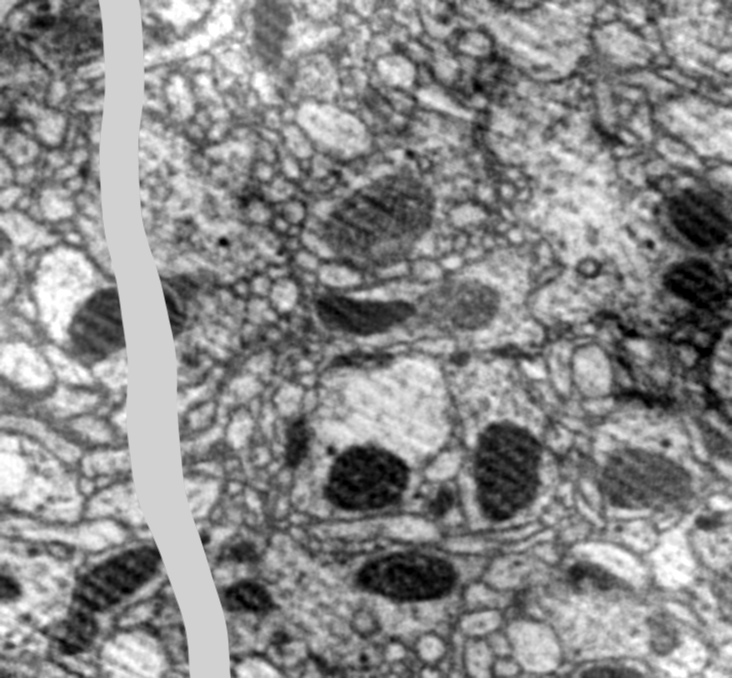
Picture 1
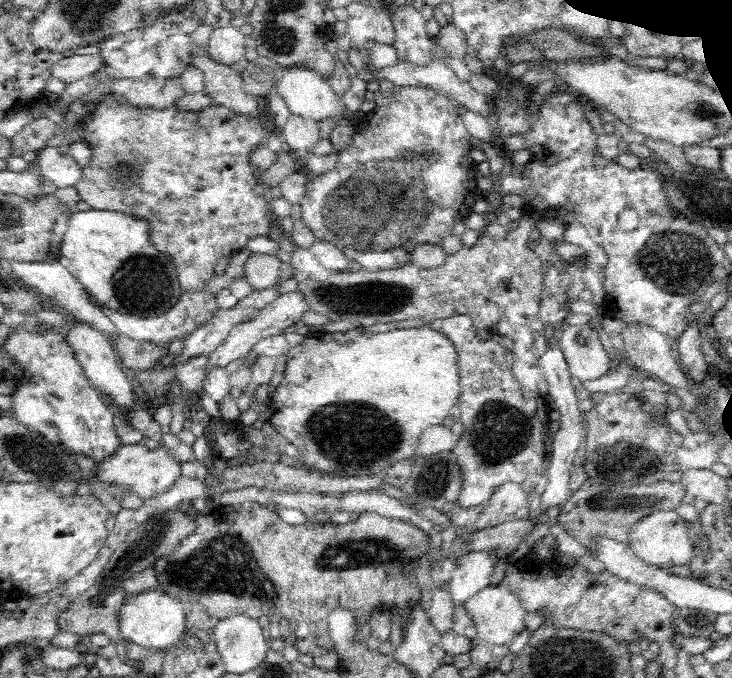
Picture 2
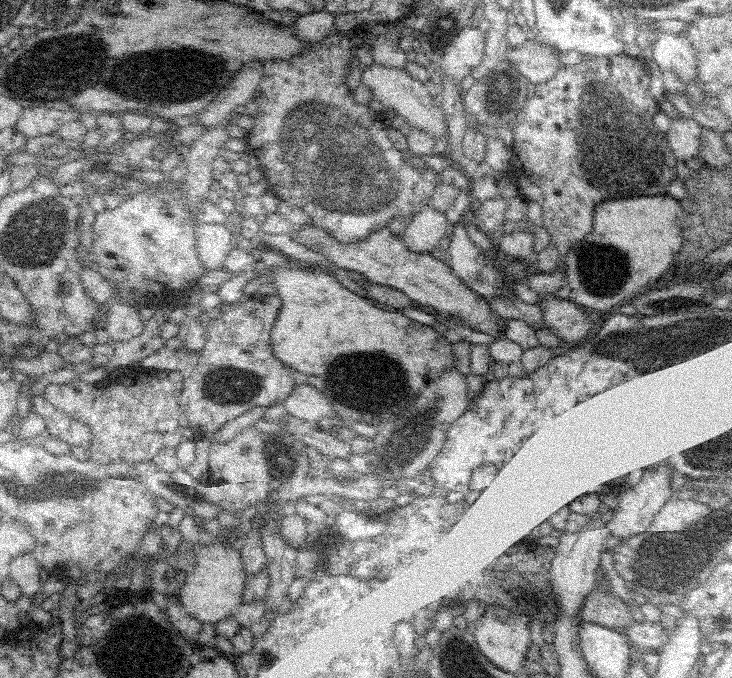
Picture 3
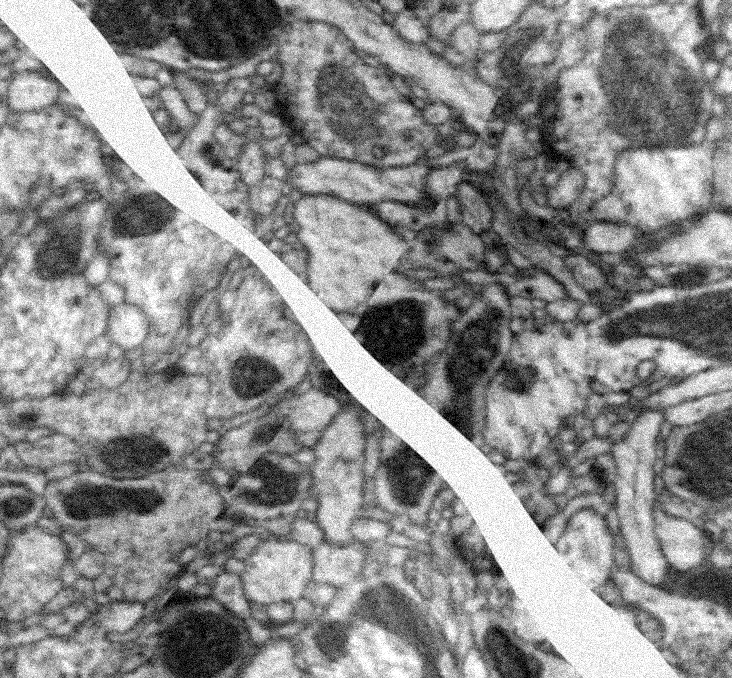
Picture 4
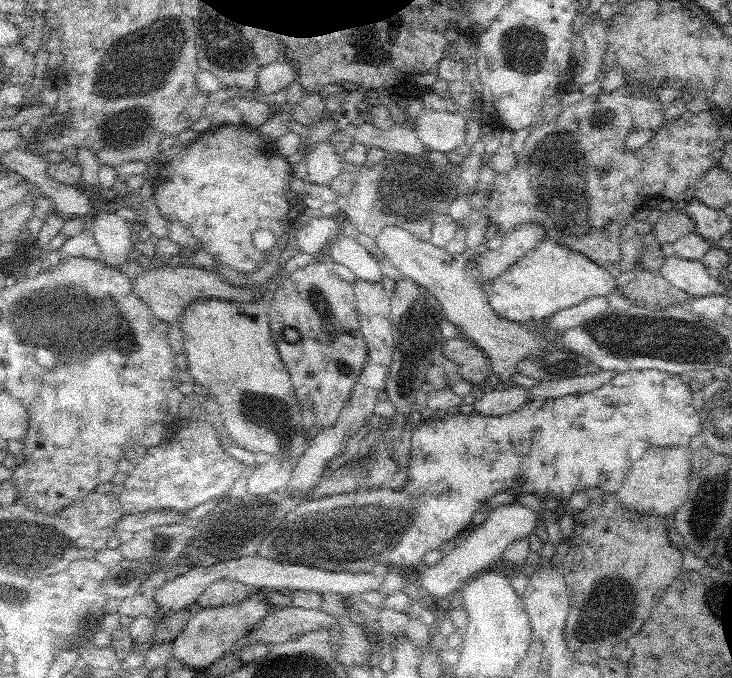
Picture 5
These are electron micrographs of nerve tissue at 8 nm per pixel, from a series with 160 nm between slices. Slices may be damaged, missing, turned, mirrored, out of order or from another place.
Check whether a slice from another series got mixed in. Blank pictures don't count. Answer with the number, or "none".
none

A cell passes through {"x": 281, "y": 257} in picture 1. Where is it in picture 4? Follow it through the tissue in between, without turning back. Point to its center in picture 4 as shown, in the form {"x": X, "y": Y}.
{"x": 641, "y": 79}

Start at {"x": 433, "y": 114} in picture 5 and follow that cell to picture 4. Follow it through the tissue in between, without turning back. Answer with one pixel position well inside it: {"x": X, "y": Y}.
{"x": 496, "y": 11}

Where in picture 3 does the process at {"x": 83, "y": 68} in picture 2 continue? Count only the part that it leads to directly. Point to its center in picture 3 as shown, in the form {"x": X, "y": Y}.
{"x": 672, "y": 52}

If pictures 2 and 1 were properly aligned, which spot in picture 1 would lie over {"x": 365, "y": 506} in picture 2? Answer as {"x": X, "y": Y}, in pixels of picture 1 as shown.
{"x": 387, "y": 530}

